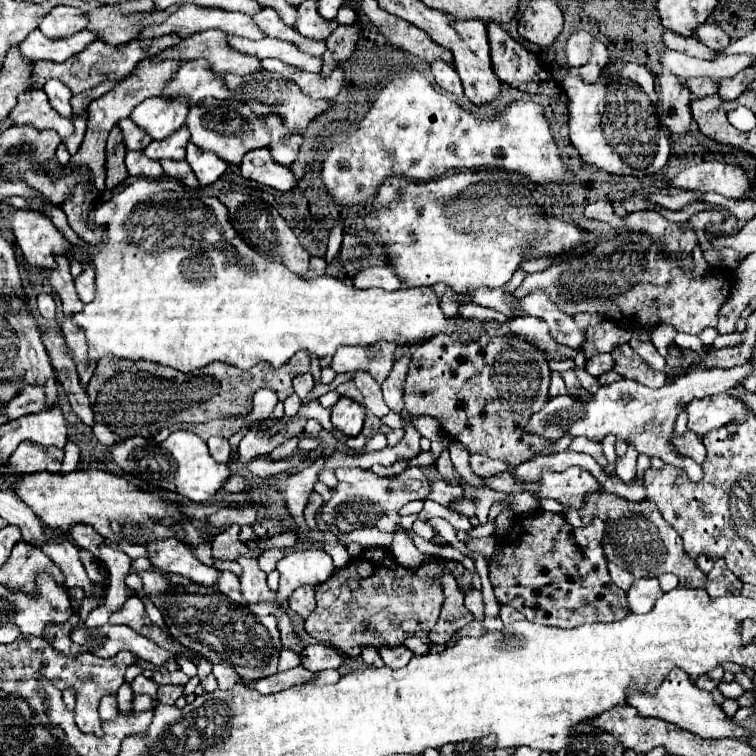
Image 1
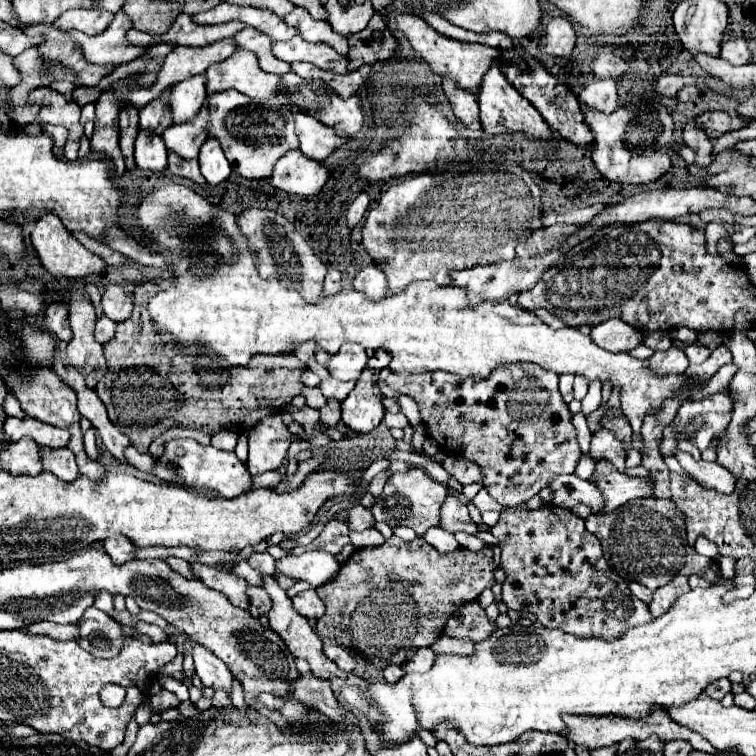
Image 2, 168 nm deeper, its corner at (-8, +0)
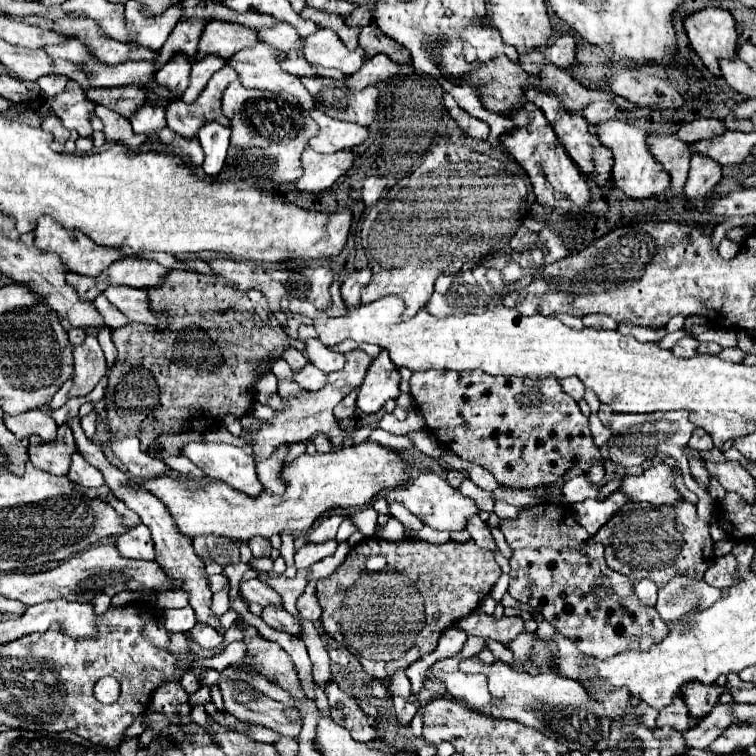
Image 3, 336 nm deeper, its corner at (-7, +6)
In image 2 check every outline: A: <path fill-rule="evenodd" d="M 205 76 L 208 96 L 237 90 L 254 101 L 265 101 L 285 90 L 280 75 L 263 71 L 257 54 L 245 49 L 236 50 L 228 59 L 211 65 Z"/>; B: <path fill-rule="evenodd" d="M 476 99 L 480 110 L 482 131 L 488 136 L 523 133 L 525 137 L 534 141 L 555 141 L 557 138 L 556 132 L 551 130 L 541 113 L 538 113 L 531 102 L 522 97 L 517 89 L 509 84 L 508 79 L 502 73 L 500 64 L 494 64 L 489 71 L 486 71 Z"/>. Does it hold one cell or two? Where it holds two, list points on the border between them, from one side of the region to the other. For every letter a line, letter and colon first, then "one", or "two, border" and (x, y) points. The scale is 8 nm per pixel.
A: one
B: one

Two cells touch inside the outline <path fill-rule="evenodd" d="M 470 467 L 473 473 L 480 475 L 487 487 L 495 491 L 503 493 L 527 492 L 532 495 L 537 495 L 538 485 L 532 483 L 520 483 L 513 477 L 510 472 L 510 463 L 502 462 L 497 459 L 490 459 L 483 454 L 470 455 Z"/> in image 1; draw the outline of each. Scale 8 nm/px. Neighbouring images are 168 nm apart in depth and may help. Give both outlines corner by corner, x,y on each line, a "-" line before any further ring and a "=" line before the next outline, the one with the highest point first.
471,454
470,465
473,473
480,476
496,475
499,472
509,471
511,468
510,463
490,459
483,454
=
504,471
496,473
491,476
480,476
485,482
487,487
495,491
502,491
503,493
516,493
527,492
532,495
537,495
538,485
535,482
532,483
520,483
513,477
513,473
510,471

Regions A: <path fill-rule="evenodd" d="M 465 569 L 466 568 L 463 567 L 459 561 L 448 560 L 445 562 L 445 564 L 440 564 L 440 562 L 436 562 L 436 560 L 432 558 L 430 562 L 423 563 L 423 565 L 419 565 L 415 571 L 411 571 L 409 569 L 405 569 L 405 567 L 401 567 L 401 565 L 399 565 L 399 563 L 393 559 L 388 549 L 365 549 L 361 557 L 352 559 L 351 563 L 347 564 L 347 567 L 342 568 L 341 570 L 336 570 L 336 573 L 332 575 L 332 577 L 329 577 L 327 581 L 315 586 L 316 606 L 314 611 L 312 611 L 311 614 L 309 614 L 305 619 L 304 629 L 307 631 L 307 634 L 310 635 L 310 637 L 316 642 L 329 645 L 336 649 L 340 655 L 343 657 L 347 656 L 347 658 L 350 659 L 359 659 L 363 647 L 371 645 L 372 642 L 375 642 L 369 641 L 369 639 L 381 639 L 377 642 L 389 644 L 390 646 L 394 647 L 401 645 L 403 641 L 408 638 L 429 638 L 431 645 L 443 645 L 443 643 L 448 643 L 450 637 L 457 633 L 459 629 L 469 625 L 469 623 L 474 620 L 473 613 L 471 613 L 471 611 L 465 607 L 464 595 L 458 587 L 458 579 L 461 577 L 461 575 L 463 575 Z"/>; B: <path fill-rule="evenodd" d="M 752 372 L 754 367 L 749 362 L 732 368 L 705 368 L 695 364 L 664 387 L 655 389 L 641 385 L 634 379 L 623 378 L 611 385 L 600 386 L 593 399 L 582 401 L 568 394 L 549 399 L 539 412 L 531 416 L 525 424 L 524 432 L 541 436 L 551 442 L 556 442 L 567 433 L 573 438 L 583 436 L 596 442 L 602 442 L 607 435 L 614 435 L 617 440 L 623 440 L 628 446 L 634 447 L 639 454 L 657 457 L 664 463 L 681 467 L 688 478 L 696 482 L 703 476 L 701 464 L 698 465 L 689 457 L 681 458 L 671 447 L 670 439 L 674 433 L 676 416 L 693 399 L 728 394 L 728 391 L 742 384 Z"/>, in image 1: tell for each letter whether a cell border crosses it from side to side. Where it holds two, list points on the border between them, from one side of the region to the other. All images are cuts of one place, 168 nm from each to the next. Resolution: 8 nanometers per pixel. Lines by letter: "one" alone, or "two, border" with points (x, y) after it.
A: two, border (457, 580), (444, 569), (435, 578), (441, 585), (443, 599), (428, 637)
B: one

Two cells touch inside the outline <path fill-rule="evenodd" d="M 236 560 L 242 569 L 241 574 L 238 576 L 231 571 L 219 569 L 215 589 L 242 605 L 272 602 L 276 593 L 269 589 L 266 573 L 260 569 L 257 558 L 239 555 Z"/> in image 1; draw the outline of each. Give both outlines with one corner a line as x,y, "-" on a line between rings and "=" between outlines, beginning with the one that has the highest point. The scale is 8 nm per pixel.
239,555
236,560
242,569
238,578
241,596
245,598
246,604
272,602
276,593
269,589
266,573
260,569
257,558
=
219,569
219,577
215,583
215,589
221,591
222,594
227,595
235,603
245,605
245,598
241,596
241,588
238,575
227,570

